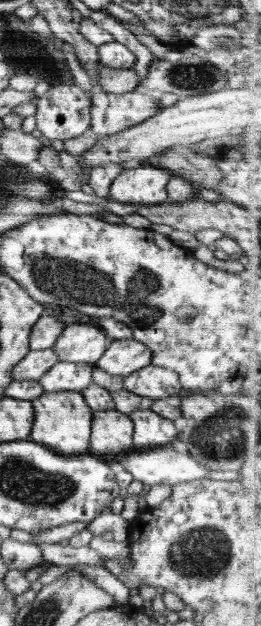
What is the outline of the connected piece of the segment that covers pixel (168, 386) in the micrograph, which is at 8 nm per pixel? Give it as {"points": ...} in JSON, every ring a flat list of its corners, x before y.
{"points":[[154,364,147,365,124,378,123,388,151,400,164,399,168,396,183,394,178,373]]}

